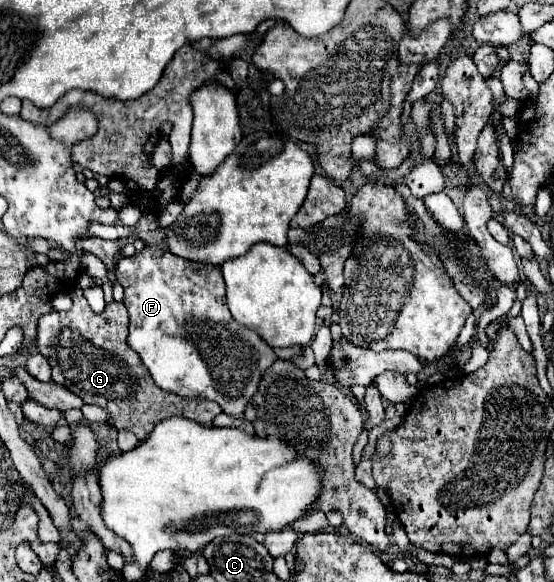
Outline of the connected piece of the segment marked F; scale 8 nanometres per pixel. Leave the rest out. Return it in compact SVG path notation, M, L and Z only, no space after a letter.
M145 247L133 257L119 259L115 277L125 289L123 303L129 311L129 345L139 353L153 381L161 389L173 391L181 397L211 399L219 403L227 415L241 417L247 401L257 391L261 373L271 367L275 357L259 333L239 325L229 313L221 269L179 259L177 255L159 251L157 247Z

